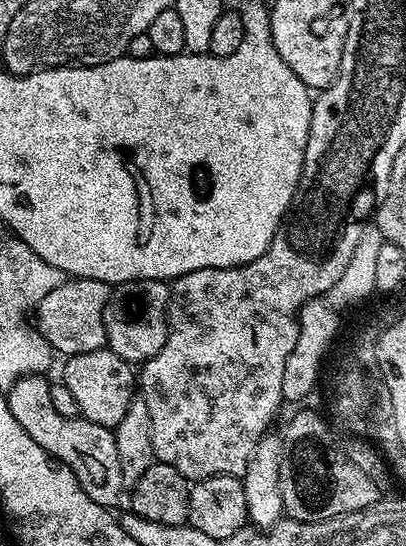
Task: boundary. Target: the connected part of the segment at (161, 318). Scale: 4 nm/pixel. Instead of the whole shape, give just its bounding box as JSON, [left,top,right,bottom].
[106,280,172,366]

